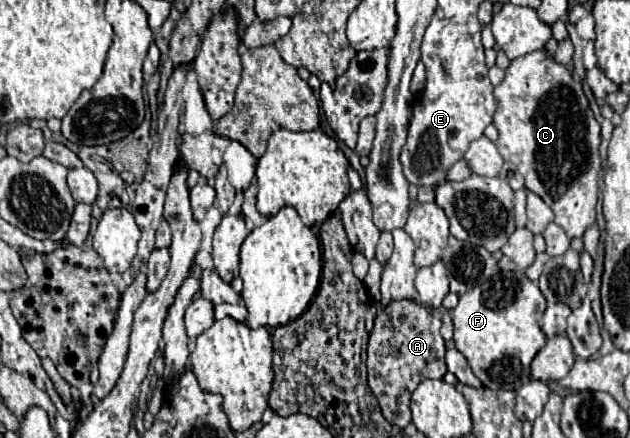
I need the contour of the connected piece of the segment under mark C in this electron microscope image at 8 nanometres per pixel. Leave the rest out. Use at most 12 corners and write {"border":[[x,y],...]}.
{"border":[[545,51],[495,87],[499,153],[569,239],[595,223],[599,123]]}

